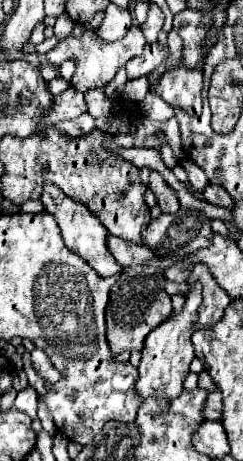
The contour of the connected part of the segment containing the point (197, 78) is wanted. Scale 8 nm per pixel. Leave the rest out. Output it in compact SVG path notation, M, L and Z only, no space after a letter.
M181 64L175 70L167 70L157 86L155 92L161 96L169 106L183 108L189 116L199 116L201 112L201 86L203 86L203 68L185 68Z

